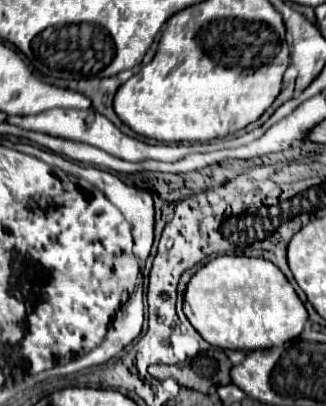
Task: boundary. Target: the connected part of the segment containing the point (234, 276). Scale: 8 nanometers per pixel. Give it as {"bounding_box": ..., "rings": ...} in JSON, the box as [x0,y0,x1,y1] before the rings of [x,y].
{"bounding_box":[183,254,307,349],"rings":[[[223,254],[203,265],[187,283],[183,311],[197,333],[221,349],[265,349],[295,339],[307,321],[307,309],[287,277],[267,259]]]}

